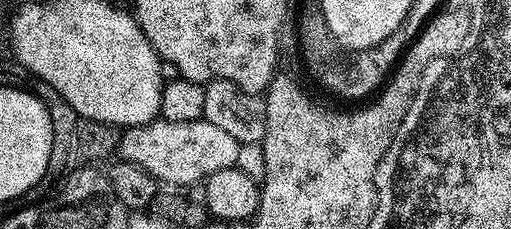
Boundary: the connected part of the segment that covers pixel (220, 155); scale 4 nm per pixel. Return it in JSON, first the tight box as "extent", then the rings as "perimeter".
{"extent":[119,118,241,186],"perimeter":[[[160,118],[150,124],[141,124],[138,128],[126,128],[121,132],[119,156],[130,160],[135,166],[143,166],[162,185],[192,186],[208,180],[211,174],[219,170],[234,167],[239,158],[241,145],[227,130],[211,126],[211,122],[199,119],[195,122],[167,122]]]}

